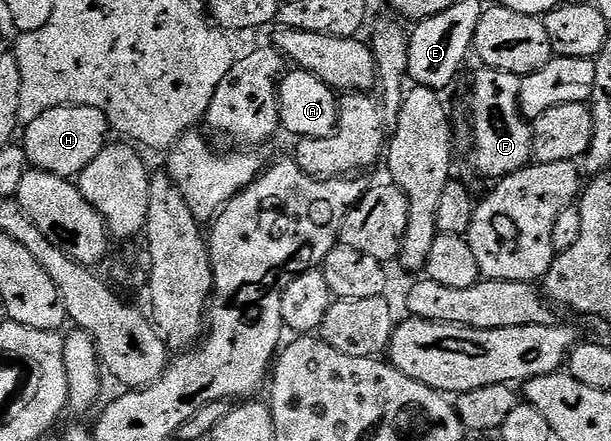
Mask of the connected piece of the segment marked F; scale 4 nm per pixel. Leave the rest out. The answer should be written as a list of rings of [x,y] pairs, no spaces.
[[[478,69],[473,78],[473,95],[469,98],[471,117],[471,151],[473,166],[485,178],[500,180],[519,172],[534,161],[533,128],[521,114],[521,78],[502,70]]]

